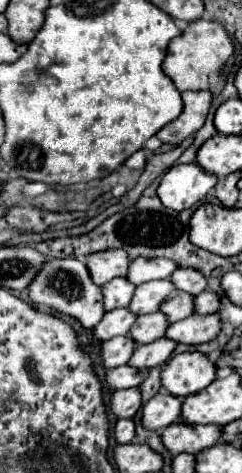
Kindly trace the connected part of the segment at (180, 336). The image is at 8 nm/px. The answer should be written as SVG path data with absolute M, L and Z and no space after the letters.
M193 313L191 317L171 323L167 329L165 337L177 341L177 343L187 343L187 345L197 345L197 343L207 343L217 339L221 333L221 315L197 315Z

